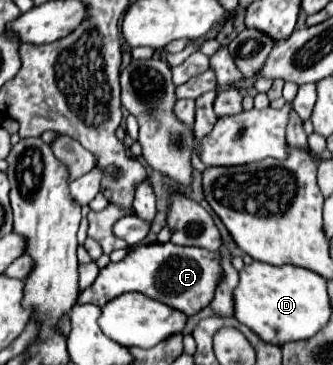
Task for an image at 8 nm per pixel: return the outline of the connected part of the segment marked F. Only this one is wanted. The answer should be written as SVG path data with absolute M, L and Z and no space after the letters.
M172 242L142 244L132 248L124 260L110 262L106 268L102 268L94 284L84 292L80 292L78 304L90 302L102 306L124 292L140 292L152 300L170 304L170 308L184 312L186 316L194 316L212 302L218 280L220 280L218 252L208 252L204 248L194 246L176 246Z

